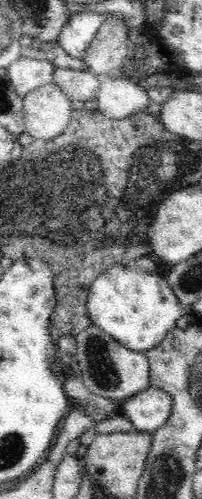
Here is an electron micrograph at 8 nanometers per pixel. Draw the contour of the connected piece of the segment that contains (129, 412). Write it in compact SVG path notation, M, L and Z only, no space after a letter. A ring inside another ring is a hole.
M150 387L130 399L121 401L121 416L130 419L138 432L150 432L164 427L172 415L172 396Z

